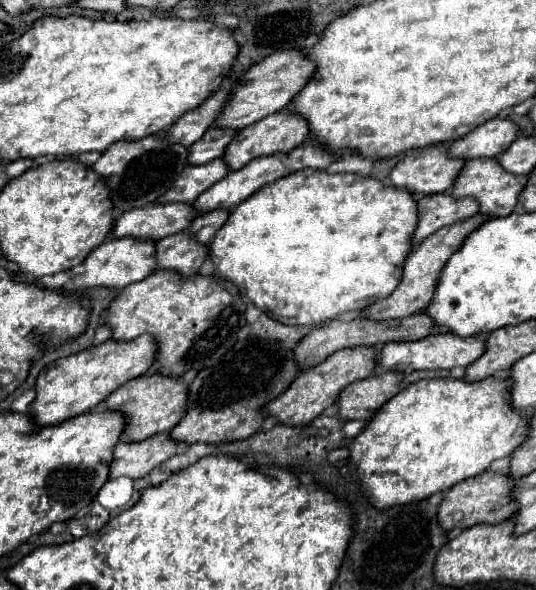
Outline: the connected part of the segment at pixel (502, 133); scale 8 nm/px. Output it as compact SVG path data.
M491 118L461 140L449 146L451 156L473 160L473 158L495 158L505 152L517 138L519 126L509 118Z

